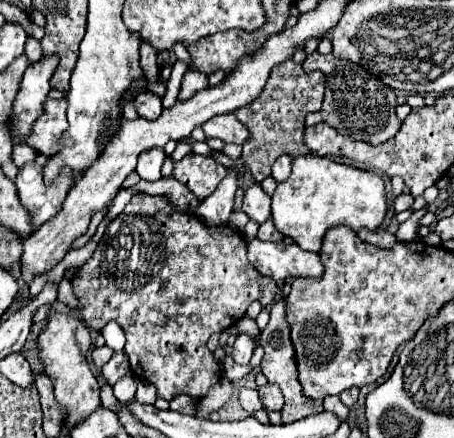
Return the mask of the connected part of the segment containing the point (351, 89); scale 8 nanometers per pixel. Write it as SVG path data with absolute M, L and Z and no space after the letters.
M313 53L303 61L303 69L319 69L325 73L325 99L323 107L317 113L305 117L307 125L327 123L337 129L341 135L349 135L355 141L365 141L369 145L379 145L391 139L399 131L399 119L395 115L395 93L379 77L373 77L367 69L357 67L349 61L337 59L333 53L321 55Z

